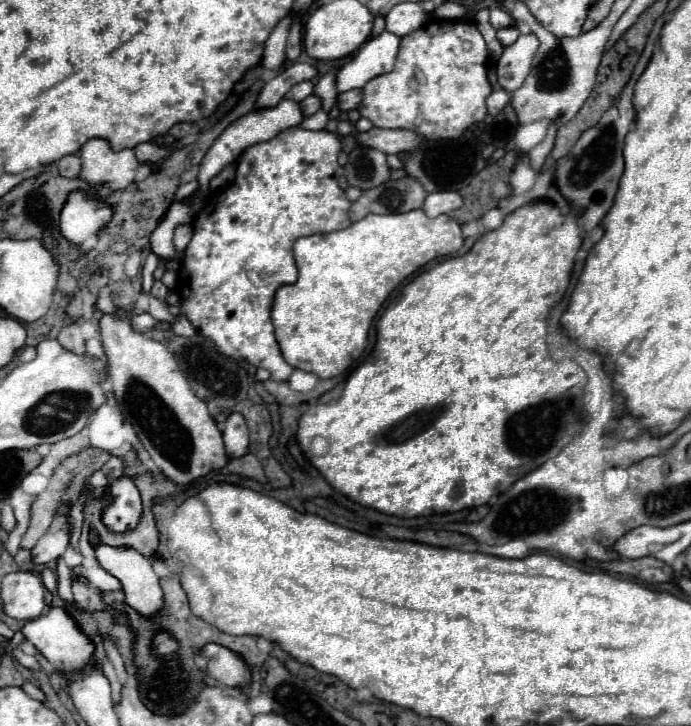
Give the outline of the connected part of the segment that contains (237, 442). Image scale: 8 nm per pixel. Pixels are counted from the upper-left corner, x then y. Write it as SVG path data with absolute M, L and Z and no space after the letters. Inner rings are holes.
M231 413L225 421L223 443L229 457L243 457L249 447L249 429L241 413Z

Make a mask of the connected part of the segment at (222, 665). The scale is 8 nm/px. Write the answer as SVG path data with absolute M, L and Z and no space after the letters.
M209 643L209 647L205 647L205 659L207 673L227 687L243 687L251 679L249 667L245 667L245 663L241 663L233 651L225 651L225 647Z

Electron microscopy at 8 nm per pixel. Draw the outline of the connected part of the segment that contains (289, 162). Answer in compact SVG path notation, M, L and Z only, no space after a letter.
M291 127L281 131L277 137L265 141L265 143L257 143L247 147L239 161L237 161L237 171L235 171L235 181L231 187L227 187L225 191L217 193L195 217L193 223L193 237L189 241L189 245L183 251L183 259L181 259L181 267L177 271L177 287L175 293L181 299L181 313L185 311L185 317L191 321L191 325L195 327L195 331L199 331L203 337L211 339L217 349L223 355L229 355L233 359L243 359L255 367L263 367L271 373L271 379L275 381L287 381L287 377L293 373L293 367L289 367L281 355L281 349L277 347L277 339L273 335L273 323L271 323L271 315L269 315L269 307L273 305L273 295L277 291L277 287L281 287L281 283L293 283L293 279L297 279L297 267L293 267L293 243L299 237L305 235L315 235L315 233L329 233L329 231L339 231L341 227L349 227L349 207L351 201L345 197L345 191L339 187L339 177L343 175L343 167L337 163L337 155L341 151L341 141L337 139L335 133L329 131L309 131L303 127Z

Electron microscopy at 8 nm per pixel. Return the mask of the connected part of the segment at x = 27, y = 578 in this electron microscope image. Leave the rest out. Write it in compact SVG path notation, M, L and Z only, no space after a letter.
M17 571L3 577L1 599L3 611L19 621L31 621L41 615L45 607L41 579L31 571Z

